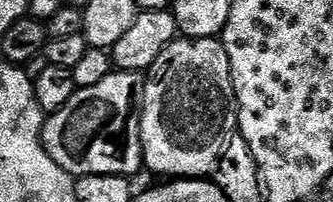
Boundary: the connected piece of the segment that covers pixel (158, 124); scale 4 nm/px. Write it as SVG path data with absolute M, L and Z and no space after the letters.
M179 37L169 43L164 53L156 57L150 70L145 72L140 87L138 136L142 142L143 164L162 175L158 177L200 179L209 176L222 156L224 136L227 134L226 118L229 115L231 118L233 97L234 82L230 79L228 53L217 38L189 40Z

